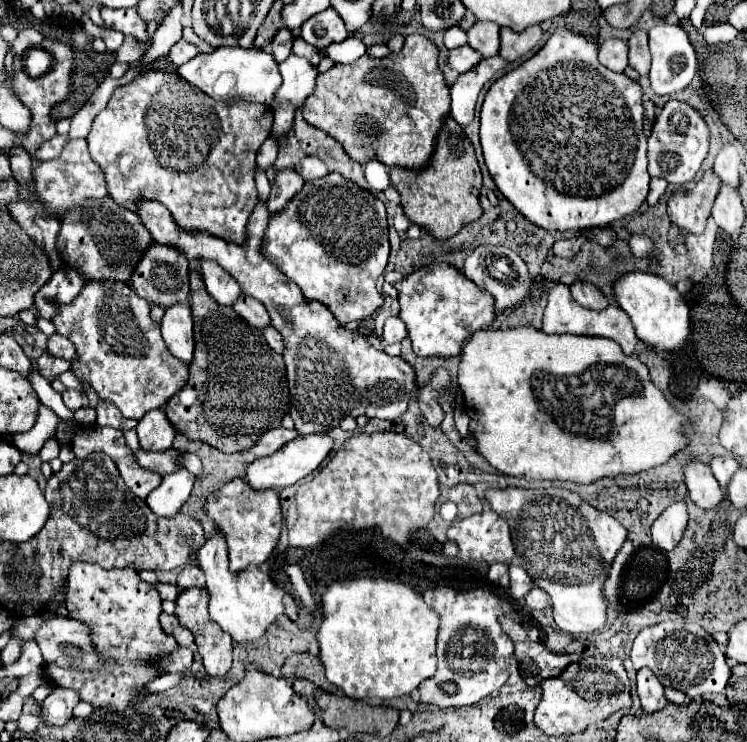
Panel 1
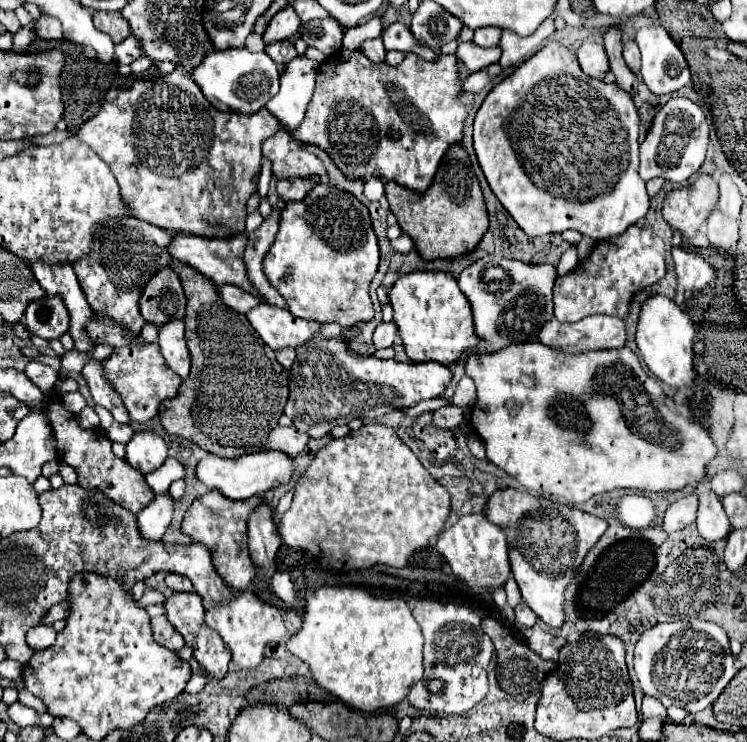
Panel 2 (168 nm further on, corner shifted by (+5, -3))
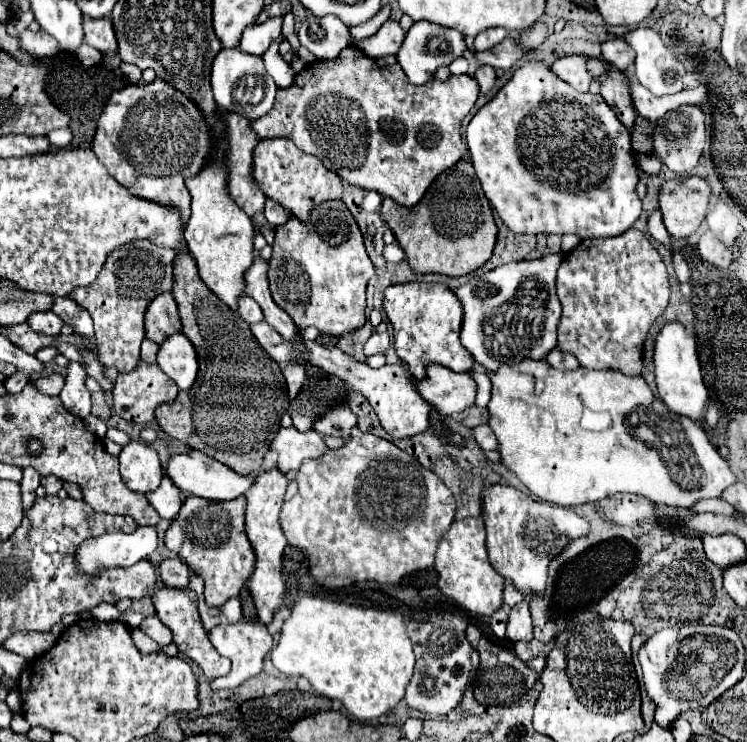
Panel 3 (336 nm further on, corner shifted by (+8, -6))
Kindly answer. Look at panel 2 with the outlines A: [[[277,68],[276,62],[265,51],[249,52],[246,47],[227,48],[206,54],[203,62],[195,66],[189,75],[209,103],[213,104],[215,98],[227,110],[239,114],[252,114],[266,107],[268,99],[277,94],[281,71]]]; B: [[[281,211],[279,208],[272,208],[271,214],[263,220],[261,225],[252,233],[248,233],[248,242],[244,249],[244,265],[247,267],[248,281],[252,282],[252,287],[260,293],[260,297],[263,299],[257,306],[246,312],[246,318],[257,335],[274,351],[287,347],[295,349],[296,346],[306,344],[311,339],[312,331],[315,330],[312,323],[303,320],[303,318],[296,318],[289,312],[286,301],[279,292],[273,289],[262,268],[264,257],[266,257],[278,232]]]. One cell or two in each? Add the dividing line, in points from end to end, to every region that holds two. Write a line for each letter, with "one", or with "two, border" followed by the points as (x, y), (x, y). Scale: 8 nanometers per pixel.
A: one
B: two, border (262, 300), (279, 308), (286, 307)

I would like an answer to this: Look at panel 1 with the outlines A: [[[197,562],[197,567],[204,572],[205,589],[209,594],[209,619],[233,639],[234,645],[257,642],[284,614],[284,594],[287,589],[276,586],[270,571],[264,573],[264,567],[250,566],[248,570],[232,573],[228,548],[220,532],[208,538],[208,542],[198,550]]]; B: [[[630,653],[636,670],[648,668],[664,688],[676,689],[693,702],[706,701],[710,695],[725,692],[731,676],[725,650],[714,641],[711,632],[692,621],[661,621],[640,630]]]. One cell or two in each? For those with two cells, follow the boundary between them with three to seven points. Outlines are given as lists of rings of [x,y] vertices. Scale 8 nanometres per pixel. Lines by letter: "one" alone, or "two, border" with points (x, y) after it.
A: one
B: one

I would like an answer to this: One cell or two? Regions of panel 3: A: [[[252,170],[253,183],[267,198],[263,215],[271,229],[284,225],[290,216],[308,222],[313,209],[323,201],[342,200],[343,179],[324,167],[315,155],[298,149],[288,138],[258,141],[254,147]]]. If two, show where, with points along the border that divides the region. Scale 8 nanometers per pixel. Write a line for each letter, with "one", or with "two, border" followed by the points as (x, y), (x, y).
A: two, border (267, 199), (275, 200), (291, 215)

